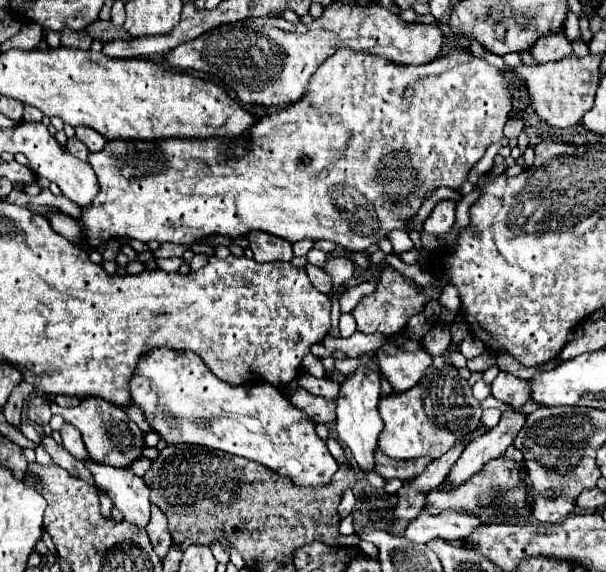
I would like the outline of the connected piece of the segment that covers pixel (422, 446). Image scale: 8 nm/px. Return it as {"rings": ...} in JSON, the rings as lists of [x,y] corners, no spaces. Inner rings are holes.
{"rings":[[[428,367],[416,387],[380,399],[380,415],[384,419],[384,429],[378,435],[378,449],[384,455],[392,459],[414,459],[424,455],[430,459],[438,459],[462,435],[474,431],[480,425],[482,407],[474,399],[468,381],[462,377],[458,379],[458,369]]]}

